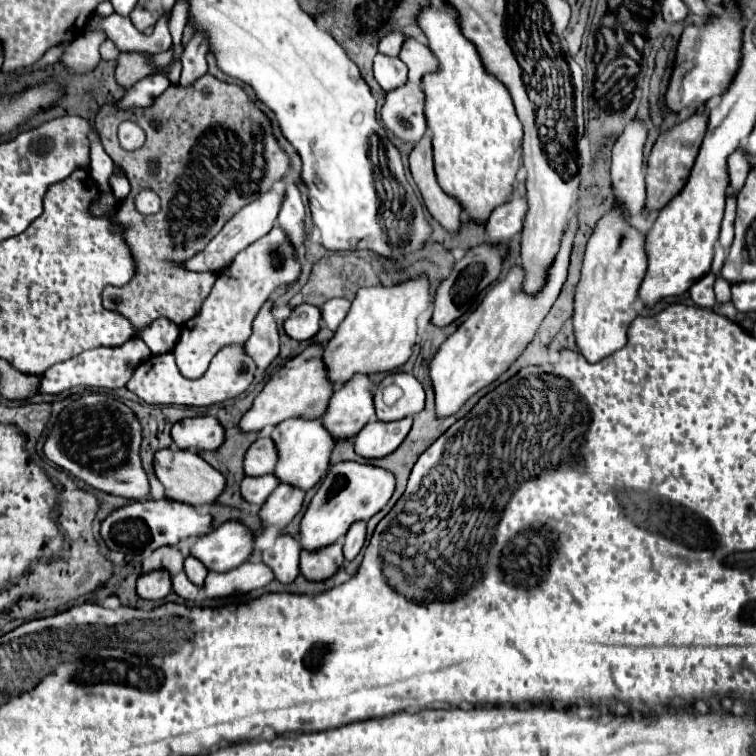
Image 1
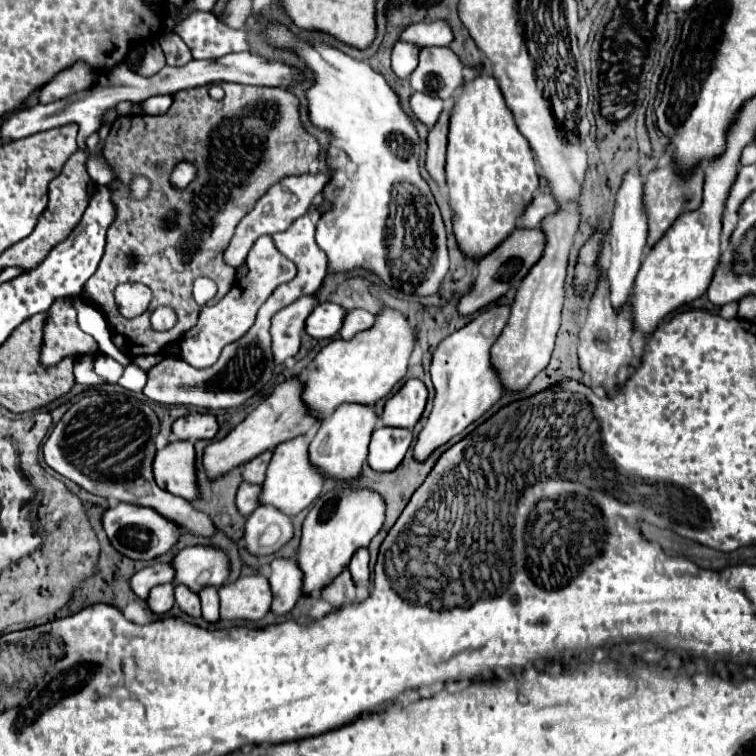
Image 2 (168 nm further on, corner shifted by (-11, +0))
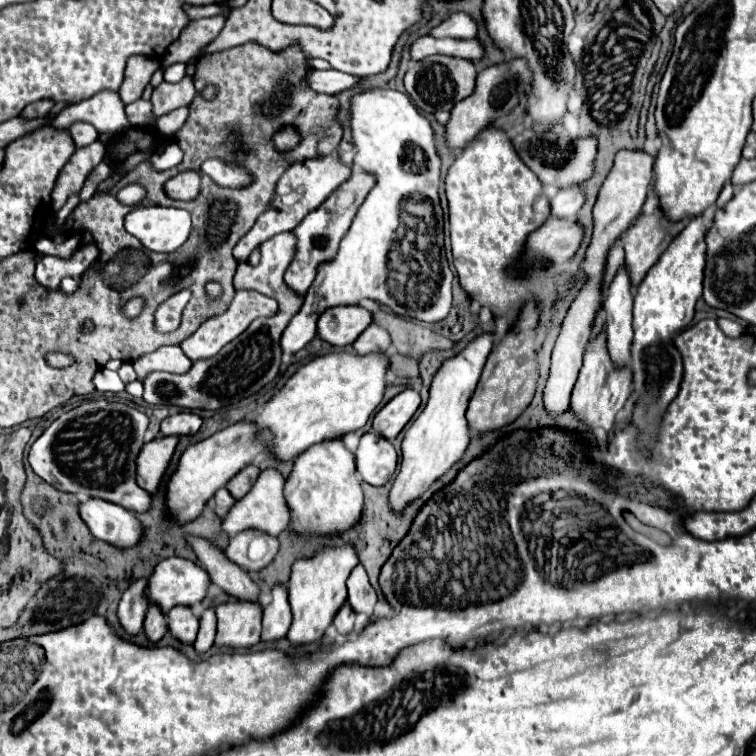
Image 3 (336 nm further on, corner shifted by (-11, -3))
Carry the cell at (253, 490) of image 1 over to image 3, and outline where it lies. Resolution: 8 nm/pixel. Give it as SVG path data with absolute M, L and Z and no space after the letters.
M220 488L212 498L214 498L214 512L216 512L220 518L222 518L222 516L234 506L234 502L236 502L226 488Z

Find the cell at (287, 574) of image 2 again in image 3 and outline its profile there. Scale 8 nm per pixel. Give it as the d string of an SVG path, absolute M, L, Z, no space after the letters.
M276 586L272 590L272 602L264 608L264 618L262 618L262 640L264 642L274 642L286 638L286 632L290 628L290 604L288 604L288 594L284 586Z

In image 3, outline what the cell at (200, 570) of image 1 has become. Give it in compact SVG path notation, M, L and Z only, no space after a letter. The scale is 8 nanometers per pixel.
M208 608L200 618L200 630L198 630L198 638L194 642L196 654L208 652L214 642L214 636L216 636L216 616L214 616L214 608Z

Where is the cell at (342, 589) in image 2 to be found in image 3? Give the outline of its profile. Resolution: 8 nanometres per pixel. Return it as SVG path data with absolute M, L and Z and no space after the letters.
M344 604L344 606L338 610L336 618L334 618L334 626L336 626L338 634L342 634L342 636L350 634L350 632L354 630L354 620L356 620L354 610L352 610L348 604Z

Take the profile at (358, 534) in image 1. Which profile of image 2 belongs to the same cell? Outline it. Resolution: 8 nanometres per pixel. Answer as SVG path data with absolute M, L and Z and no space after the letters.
M358 549L350 561L350 573L352 573L352 579L358 583L362 581L364 585L368 585L368 549Z

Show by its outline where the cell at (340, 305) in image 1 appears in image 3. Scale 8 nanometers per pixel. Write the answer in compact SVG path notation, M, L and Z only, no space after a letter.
M370 324L362 334L360 338L354 342L354 350L358 354L370 354L370 352L386 352L390 348L392 340L390 340L390 334L376 326L376 324Z

